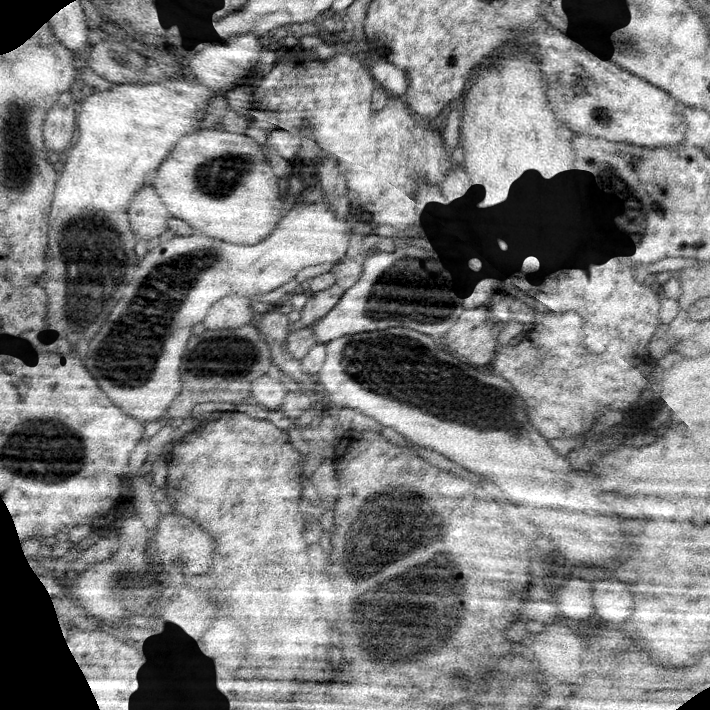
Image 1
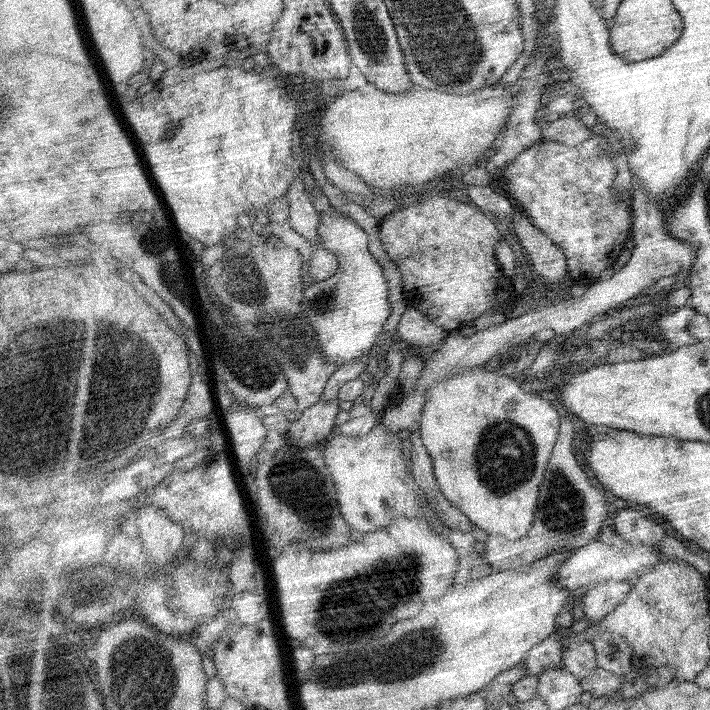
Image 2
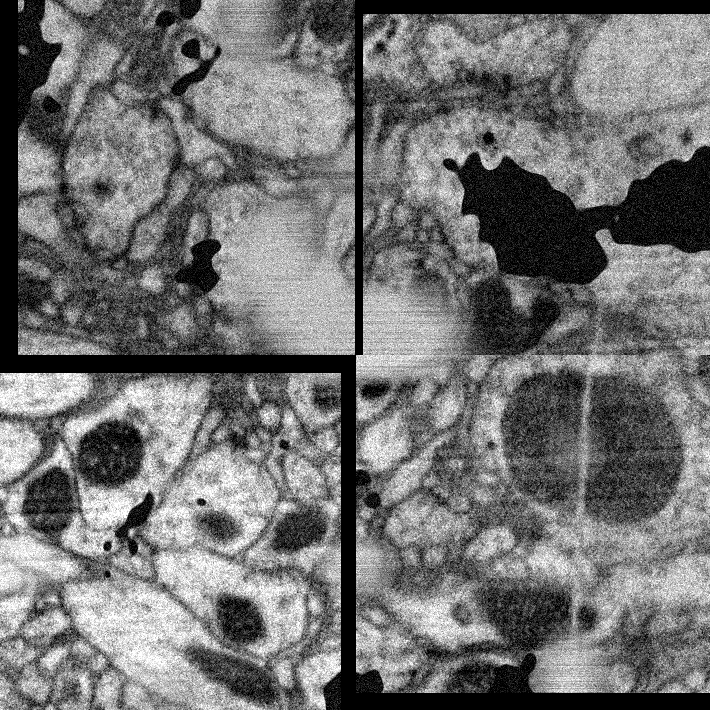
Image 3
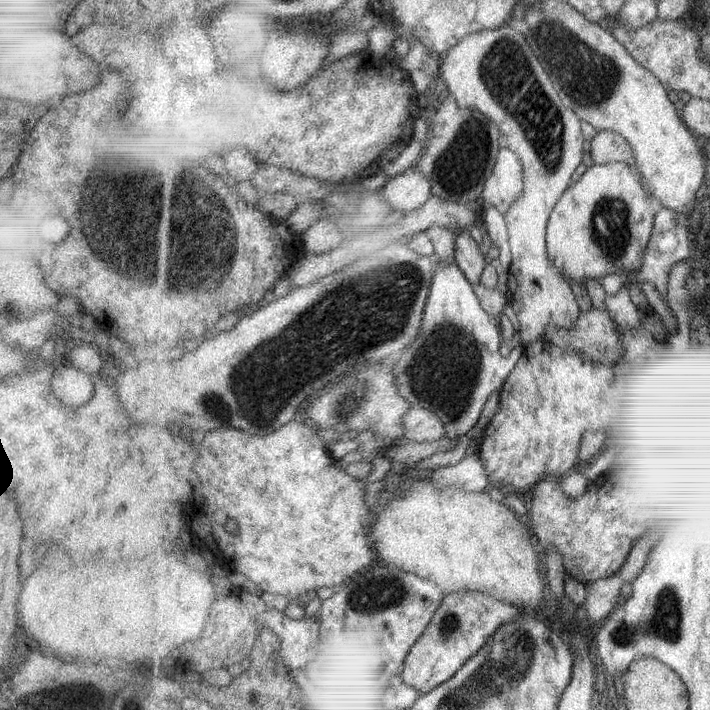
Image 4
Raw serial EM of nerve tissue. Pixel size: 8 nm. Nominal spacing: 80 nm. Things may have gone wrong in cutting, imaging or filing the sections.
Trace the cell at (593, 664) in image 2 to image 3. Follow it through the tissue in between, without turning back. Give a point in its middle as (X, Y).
(41, 630)

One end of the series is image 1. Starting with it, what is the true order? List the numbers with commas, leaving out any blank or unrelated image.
1, 4, 2, 3

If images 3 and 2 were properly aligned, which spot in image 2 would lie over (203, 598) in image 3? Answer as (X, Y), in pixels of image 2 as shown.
(395, 597)

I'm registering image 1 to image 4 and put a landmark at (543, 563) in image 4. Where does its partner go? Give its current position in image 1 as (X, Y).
(479, 49)

